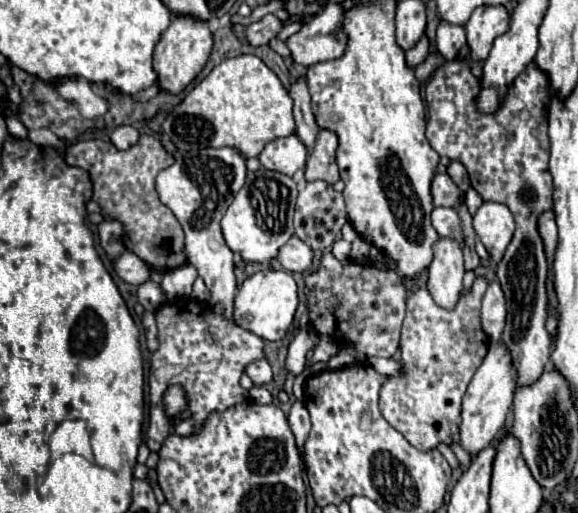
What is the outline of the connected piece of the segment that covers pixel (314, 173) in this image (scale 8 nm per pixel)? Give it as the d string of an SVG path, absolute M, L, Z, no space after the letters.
M320 130L318 138L314 142L314 150L308 156L304 178L306 182L314 180L324 180L328 184L338 182L338 166L336 166L336 148L338 148L338 138L336 134L328 130Z

